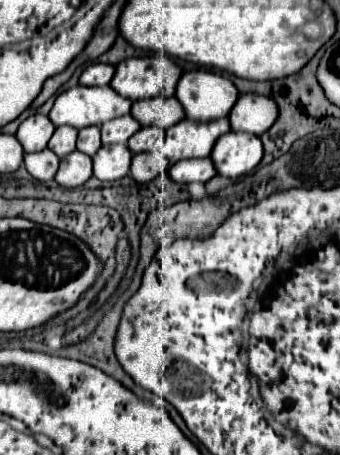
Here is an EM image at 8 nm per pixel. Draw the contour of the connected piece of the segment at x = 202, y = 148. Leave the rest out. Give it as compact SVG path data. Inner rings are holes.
M227 117L209 123L183 119L165 131L167 137L165 137L163 153L171 163L191 157L209 157L215 141L229 131L231 127Z

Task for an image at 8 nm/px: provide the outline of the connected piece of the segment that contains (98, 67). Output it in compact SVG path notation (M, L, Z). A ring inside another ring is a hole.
M93 63L93 65L89 65L89 67L81 73L79 83L81 83L81 85L109 85L113 73L115 73L115 67L113 67L113 65Z

